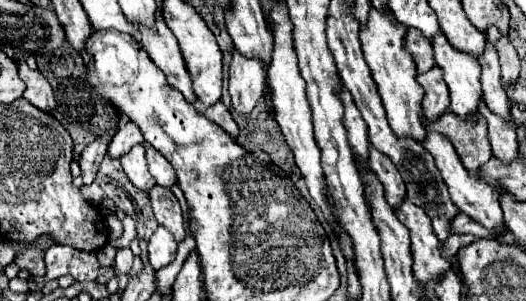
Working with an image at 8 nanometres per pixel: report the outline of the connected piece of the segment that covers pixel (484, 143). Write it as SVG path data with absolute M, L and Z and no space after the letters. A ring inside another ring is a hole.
M445 112L439 120L429 122L427 128L451 140L465 170L471 174L477 174L479 166L493 156L491 144L487 138L487 122L483 122L483 118L479 120L479 126L467 126L467 122L463 122L461 118L455 118L455 114Z

